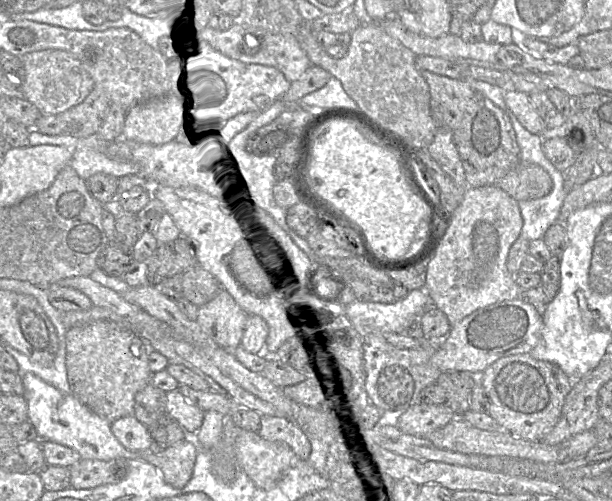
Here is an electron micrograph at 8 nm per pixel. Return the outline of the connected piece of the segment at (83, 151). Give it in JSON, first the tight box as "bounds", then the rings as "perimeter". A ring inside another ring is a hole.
{"bounds":[70,136,141,180],"perimeter":[[[98,136],[78,139],[70,165],[83,180],[96,173],[106,173],[117,178],[129,174],[141,175],[137,165],[113,160],[103,152],[103,145],[109,142],[101,141]]]}

